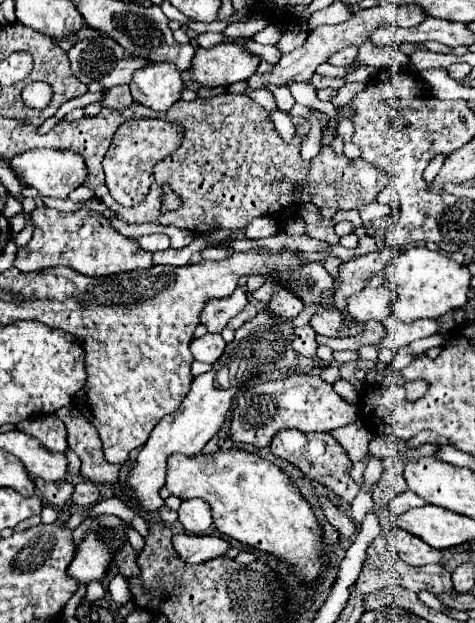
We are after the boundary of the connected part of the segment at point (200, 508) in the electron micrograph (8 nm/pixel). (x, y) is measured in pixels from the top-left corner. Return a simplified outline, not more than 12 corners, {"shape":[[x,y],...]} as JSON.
{"shape":[[199,498],[185,500],[179,522],[191,534],[211,528],[211,508]]}

